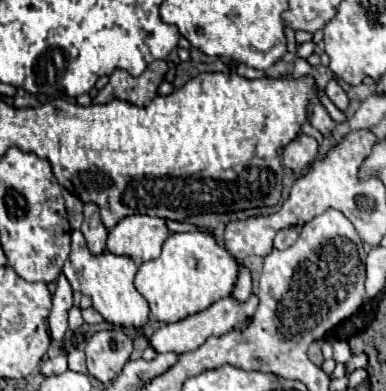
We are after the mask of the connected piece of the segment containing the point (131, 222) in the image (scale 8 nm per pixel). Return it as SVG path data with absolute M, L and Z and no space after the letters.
M131 215L109 231L107 251L127 255L135 263L159 257L163 241L171 235L167 221L149 215Z

